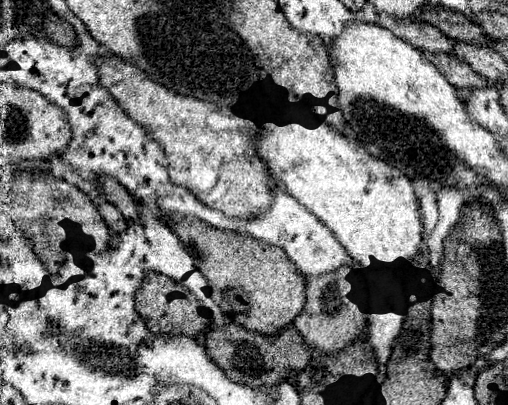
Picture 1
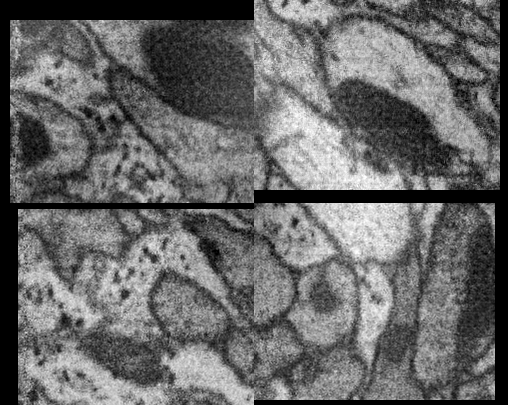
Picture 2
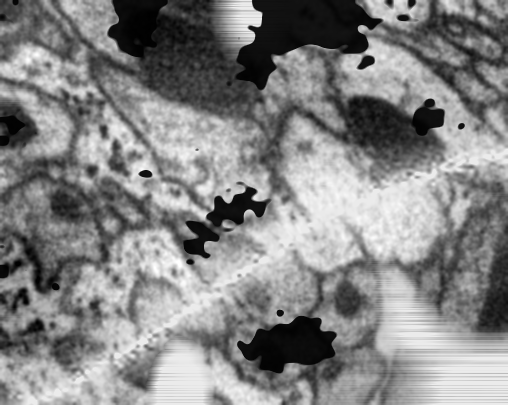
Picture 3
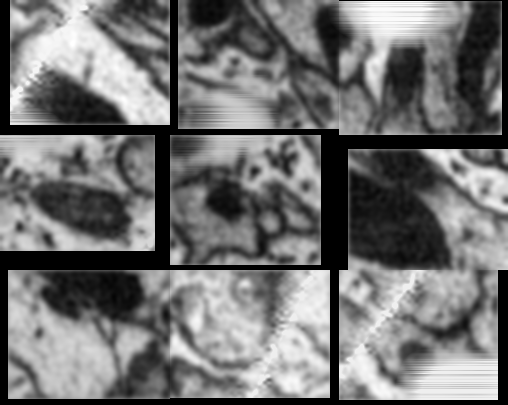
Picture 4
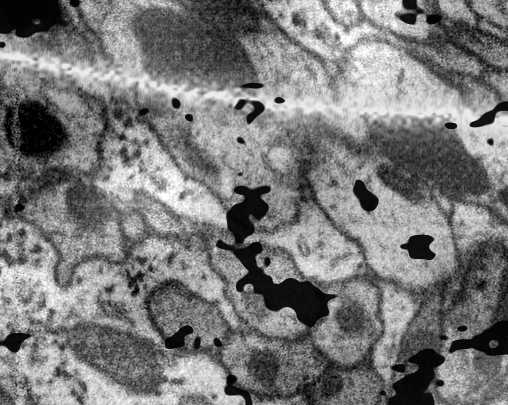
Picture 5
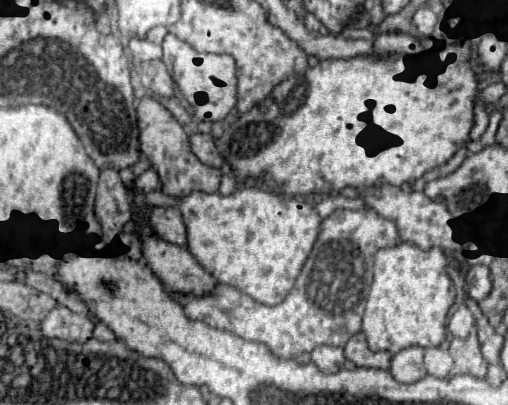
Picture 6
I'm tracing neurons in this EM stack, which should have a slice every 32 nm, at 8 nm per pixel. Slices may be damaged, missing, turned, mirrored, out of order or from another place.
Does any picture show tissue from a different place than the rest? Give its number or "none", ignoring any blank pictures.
6

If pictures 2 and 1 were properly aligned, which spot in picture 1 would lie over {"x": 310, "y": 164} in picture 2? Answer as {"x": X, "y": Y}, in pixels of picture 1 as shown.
{"x": 321, "y": 186}

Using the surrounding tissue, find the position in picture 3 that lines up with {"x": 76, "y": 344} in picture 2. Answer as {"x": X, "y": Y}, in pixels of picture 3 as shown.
{"x": 47, "y": 348}

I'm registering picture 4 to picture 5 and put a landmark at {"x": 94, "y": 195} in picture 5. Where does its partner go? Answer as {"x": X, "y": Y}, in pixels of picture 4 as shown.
{"x": 237, "y": 193}

